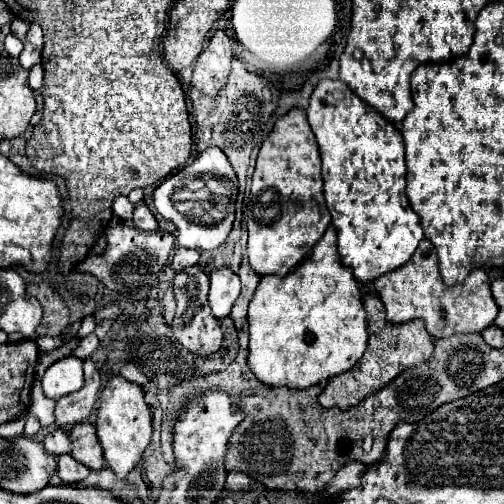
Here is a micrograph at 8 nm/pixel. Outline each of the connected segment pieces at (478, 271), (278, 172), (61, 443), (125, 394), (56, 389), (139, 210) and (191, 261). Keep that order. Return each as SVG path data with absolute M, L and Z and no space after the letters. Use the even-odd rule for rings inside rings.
M422 240L412 260L408 260L398 270L380 276L374 282L374 288L386 308L386 320L392 324L402 324L412 318L422 318L432 338L448 338L452 334L472 334L492 326L498 314L498 306L492 298L490 280L486 272L482 268L474 268L462 284L448 288L446 284L442 284L436 260L438 258L432 242Z
M292 108L278 118L258 152L248 202L248 260L260 276L286 276L324 236L330 214L322 196L320 154L306 112Z
M56 428L44 436L44 448L52 456L62 456L72 452L72 440L64 428Z
M112 376L102 388L98 400L100 400L100 406L98 406L98 418L96 418L96 432L104 448L104 458L118 478L126 478L126 474L136 466L136 462L142 458L150 442L150 434L152 434L150 408L144 402L142 388L134 382L128 382L122 376ZM116 418L120 418L122 424L114 424Z
M76 356L62 358L54 362L42 376L42 390L48 398L58 400L70 392L76 392L84 378L82 378L82 360L76 360Z
M144 202L136 204L132 222L134 222L134 226L136 226L138 230L144 230L144 232L154 232L154 230L158 230L158 220L154 218L154 214L148 210L148 206L146 206Z
M174 248L174 256L172 256L172 270L174 272L182 272L184 268L190 268L198 262L200 252L198 250L188 250L188 248Z

